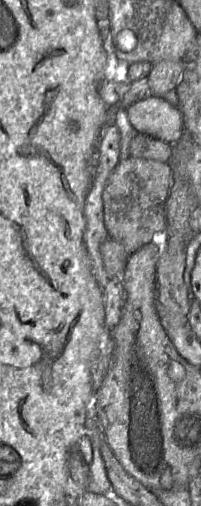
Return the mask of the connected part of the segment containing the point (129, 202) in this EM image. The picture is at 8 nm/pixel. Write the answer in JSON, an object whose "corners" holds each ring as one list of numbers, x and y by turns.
{"corners":[[128,157,113,169,103,191,104,225,108,237,121,243,128,255,162,239,166,230,166,201,172,185,168,162]]}

